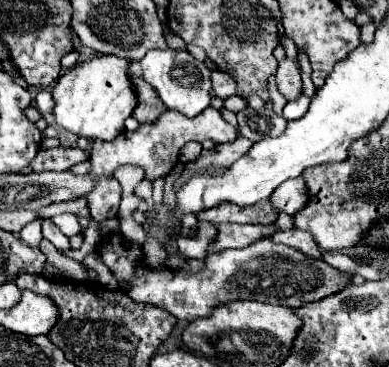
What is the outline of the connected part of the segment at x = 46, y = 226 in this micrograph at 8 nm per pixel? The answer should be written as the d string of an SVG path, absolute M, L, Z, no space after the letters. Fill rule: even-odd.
M51 219L43 221L43 237L51 241L57 249L69 249L69 239L59 231L59 227Z

